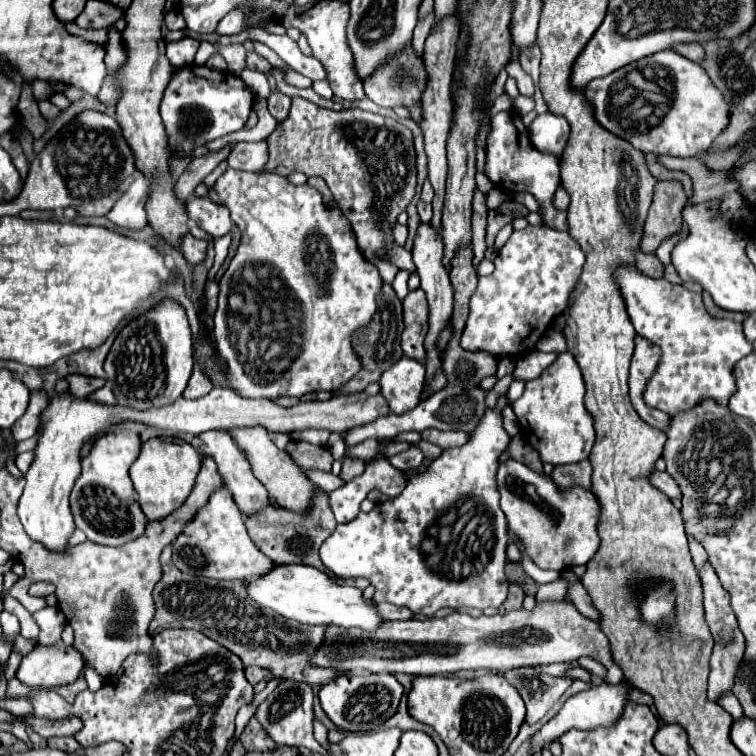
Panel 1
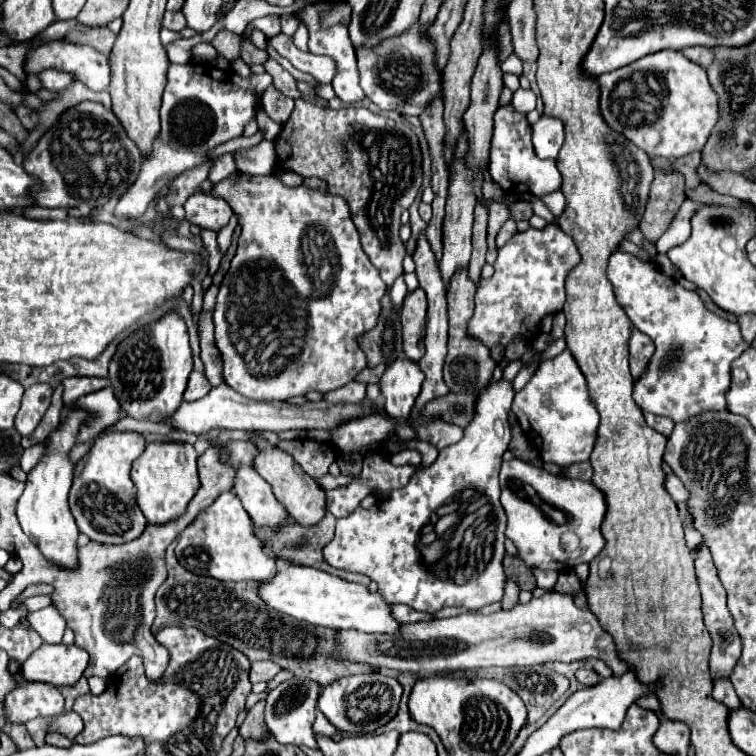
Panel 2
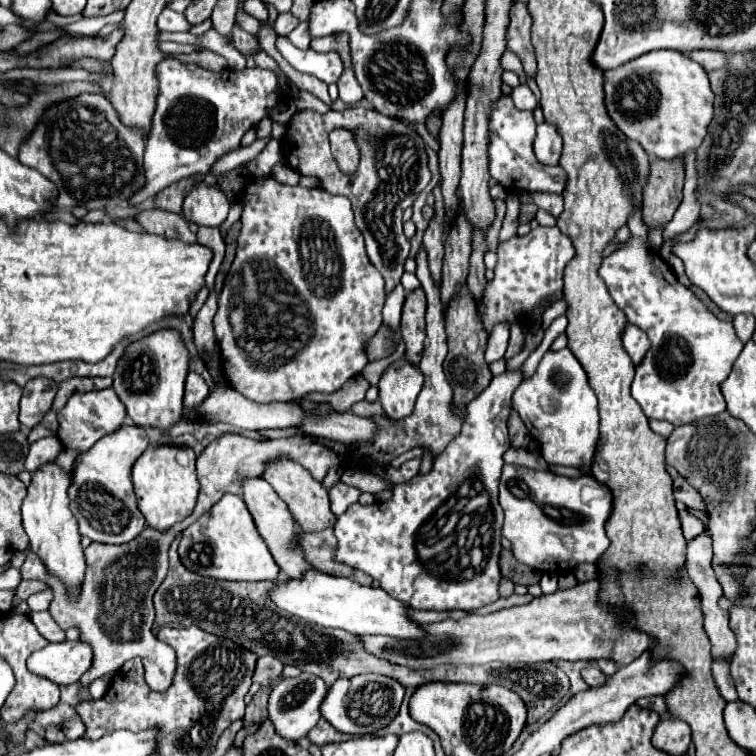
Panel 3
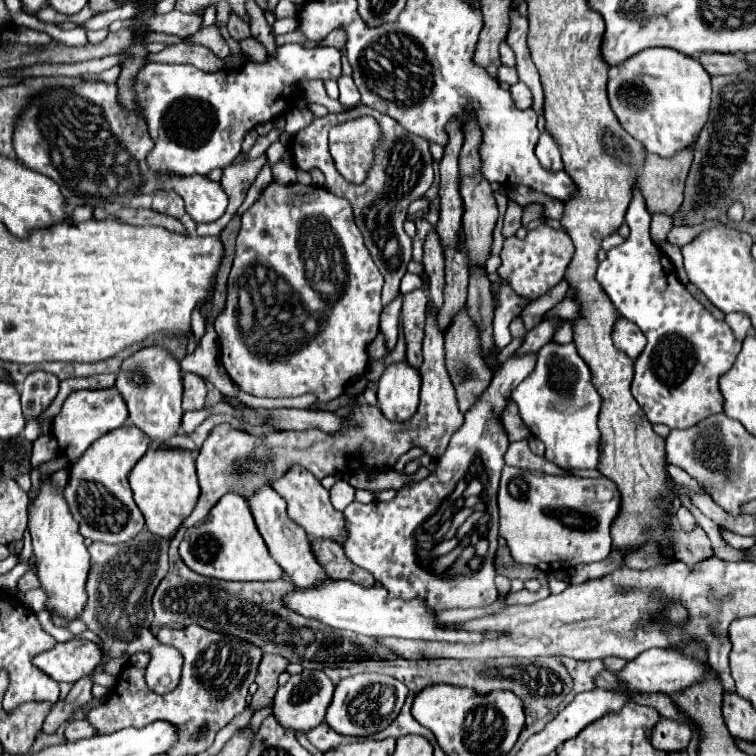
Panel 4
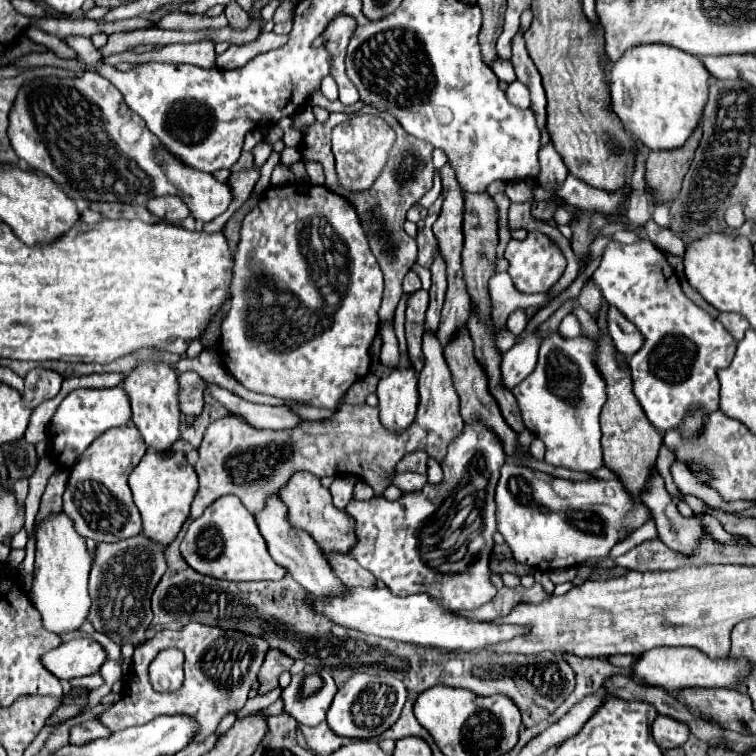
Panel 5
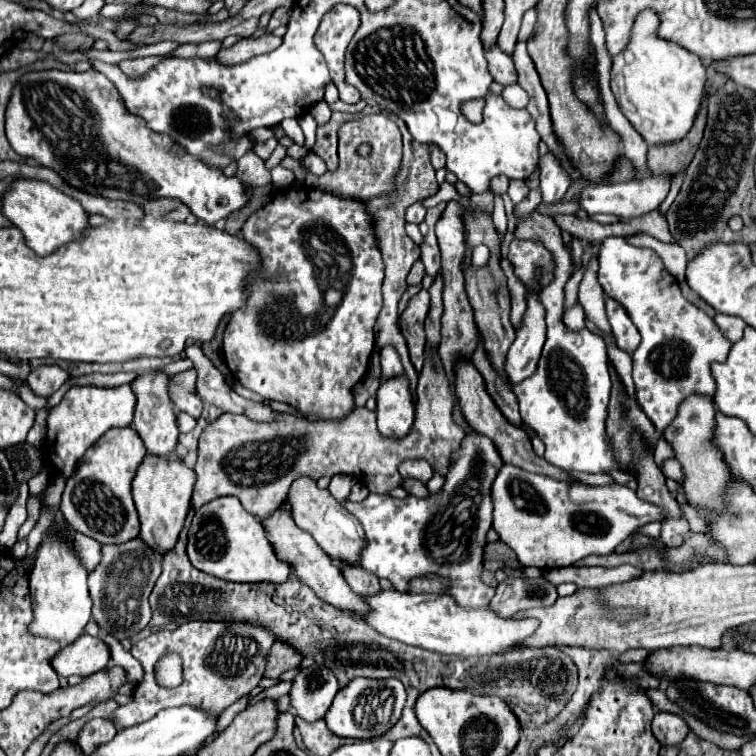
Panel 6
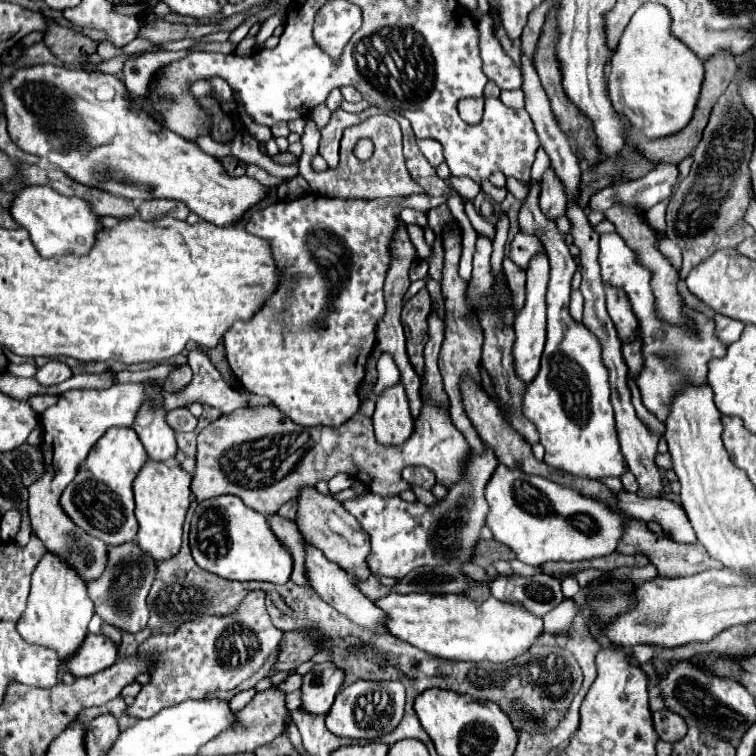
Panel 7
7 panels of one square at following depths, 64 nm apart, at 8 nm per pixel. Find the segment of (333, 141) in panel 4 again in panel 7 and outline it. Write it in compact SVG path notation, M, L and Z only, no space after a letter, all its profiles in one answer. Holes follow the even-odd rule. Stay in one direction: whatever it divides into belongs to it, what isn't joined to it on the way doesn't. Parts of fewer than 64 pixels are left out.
M376 114L370 116L368 120L350 126L344 130L342 144L340 144L340 164L336 170L326 170L326 172L315 172L311 165L307 163L307 149L303 151L299 158L299 174L306 178L308 186L312 188L314 194L318 196L330 196L330 198L362 198L362 200L372 200L372 198L386 198L386 196L410 196L410 194L420 194L420 186L412 182L408 176L408 170L404 166L404 156L402 156L402 132L400 124L388 116L388 114ZM370 138L374 142L374 154L368 162L360 162L352 148L356 146L358 140Z

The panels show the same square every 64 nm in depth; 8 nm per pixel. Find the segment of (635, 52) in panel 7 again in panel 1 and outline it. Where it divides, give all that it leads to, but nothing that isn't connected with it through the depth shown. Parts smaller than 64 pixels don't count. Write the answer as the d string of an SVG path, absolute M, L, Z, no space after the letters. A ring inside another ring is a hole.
M662 50L638 62L632 62L622 70L616 70L604 78L592 80L584 88L584 98L592 106L594 118L600 122L600 126L610 130L618 138L624 138L636 150L644 154L652 152L652 154L690 158L706 152L710 144L718 138L718 134L728 128L730 104L726 102L724 94L712 84L706 70L700 64L690 62L688 58L676 54L674 50Z

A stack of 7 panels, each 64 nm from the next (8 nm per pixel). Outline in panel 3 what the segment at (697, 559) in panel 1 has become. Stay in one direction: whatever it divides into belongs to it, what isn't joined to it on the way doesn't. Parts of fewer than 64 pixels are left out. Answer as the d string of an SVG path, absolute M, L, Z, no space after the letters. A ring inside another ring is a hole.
M688 510L679 511L679 518L683 535L686 540L691 540L704 532L702 522L692 515Z

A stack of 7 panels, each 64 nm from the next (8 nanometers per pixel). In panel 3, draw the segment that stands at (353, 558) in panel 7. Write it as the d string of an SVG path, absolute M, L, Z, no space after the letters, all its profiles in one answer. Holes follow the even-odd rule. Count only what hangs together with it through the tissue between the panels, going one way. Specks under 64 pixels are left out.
M280 456L276 460L268 460L264 466L264 474L262 478L272 484L272 488L276 490L276 494L288 504L288 510L292 512L296 524L304 530L304 532L318 532L324 528L334 526L336 516L330 510L330 500L328 500L328 490L316 482L308 470L304 470L304 466L296 464L294 460Z

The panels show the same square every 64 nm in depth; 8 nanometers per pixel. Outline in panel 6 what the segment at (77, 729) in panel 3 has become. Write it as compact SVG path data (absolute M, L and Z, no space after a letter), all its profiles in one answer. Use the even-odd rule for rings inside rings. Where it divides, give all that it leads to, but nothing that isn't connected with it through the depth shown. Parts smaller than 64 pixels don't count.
M94 718L90 722L84 724L84 728L80 730L80 734L76 736L76 746L84 752L84 754L92 754L92 750L102 744L112 740L116 734L116 728L112 722L102 720L102 718Z

